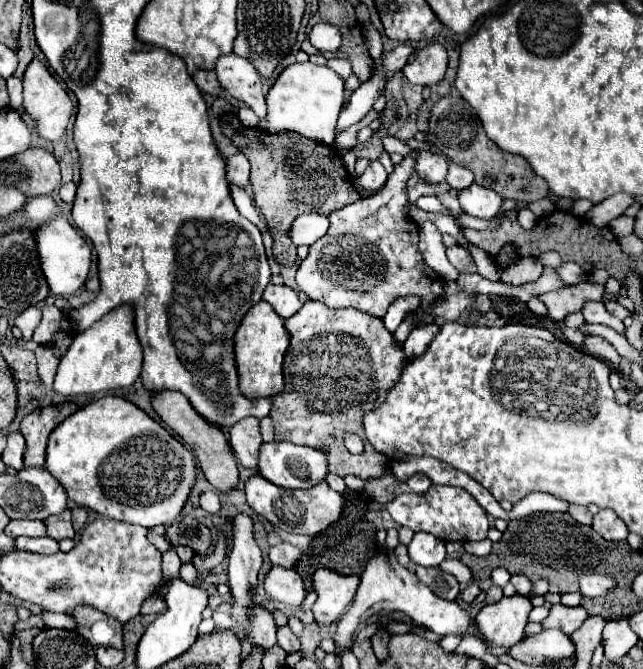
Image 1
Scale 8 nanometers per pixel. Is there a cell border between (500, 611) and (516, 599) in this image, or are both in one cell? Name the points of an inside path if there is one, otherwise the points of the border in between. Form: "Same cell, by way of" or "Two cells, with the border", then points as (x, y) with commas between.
Same cell, by way of (510, 607)

